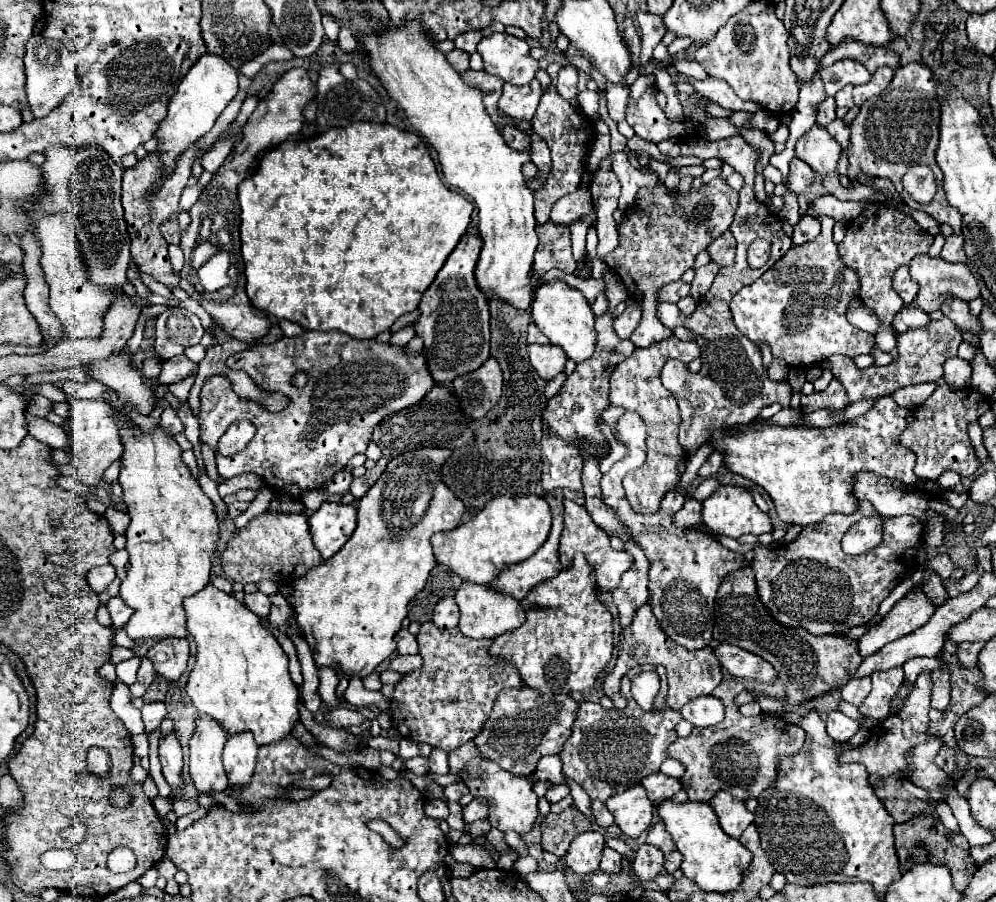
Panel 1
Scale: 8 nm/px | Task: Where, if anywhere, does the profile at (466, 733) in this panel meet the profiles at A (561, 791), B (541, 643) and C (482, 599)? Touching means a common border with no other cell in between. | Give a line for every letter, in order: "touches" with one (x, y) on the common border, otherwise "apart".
A: apart
B: touches (490, 656)
C: touches (472, 637)

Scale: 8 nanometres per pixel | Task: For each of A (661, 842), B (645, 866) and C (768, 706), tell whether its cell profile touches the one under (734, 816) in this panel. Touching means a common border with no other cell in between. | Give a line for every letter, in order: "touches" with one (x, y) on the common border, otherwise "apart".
A: apart
B: apart
C: apart

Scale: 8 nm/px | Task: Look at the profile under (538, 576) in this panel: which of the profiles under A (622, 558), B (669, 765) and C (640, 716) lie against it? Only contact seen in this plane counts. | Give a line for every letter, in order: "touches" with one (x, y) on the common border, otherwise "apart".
A: touches (563, 527)
B: apart
C: apart

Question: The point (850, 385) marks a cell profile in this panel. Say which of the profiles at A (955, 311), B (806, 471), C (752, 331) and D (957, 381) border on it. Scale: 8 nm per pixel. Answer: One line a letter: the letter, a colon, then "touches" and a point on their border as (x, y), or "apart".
A: touches (952, 321)
B: touches (882, 395)
C: touches (837, 354)
D: touches (944, 363)

